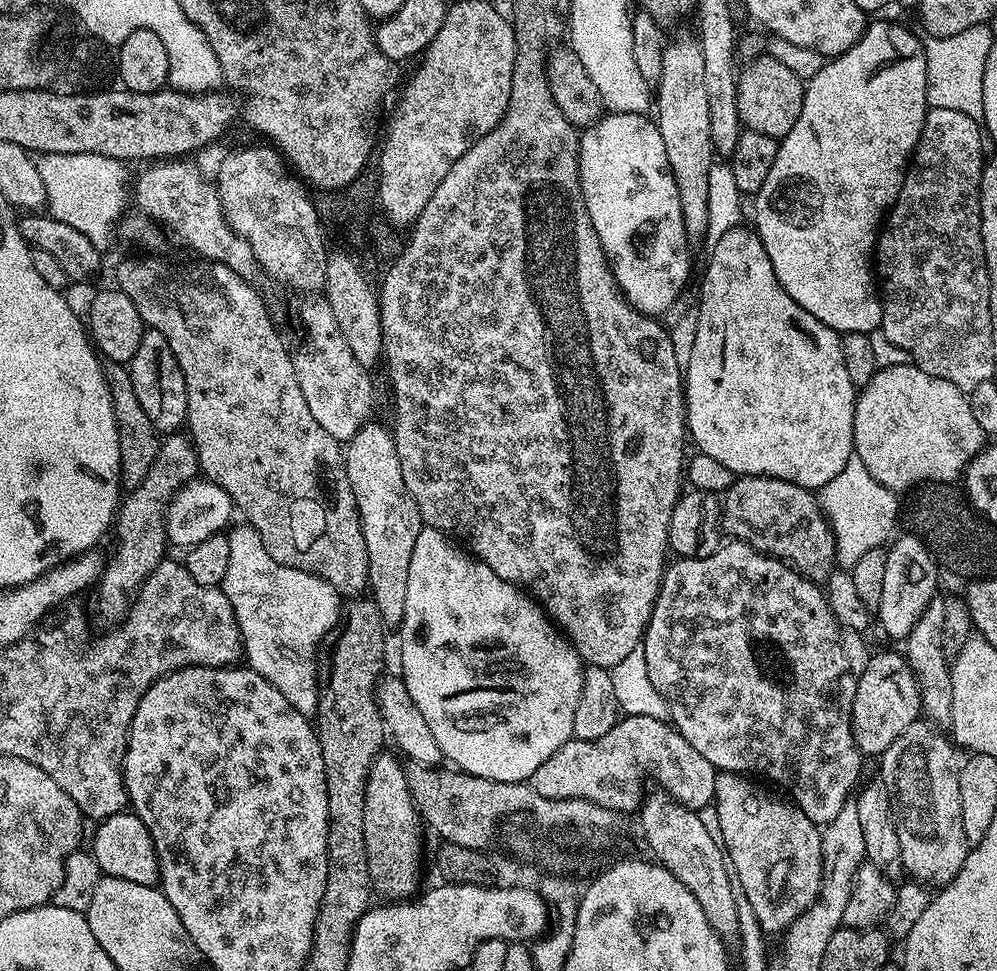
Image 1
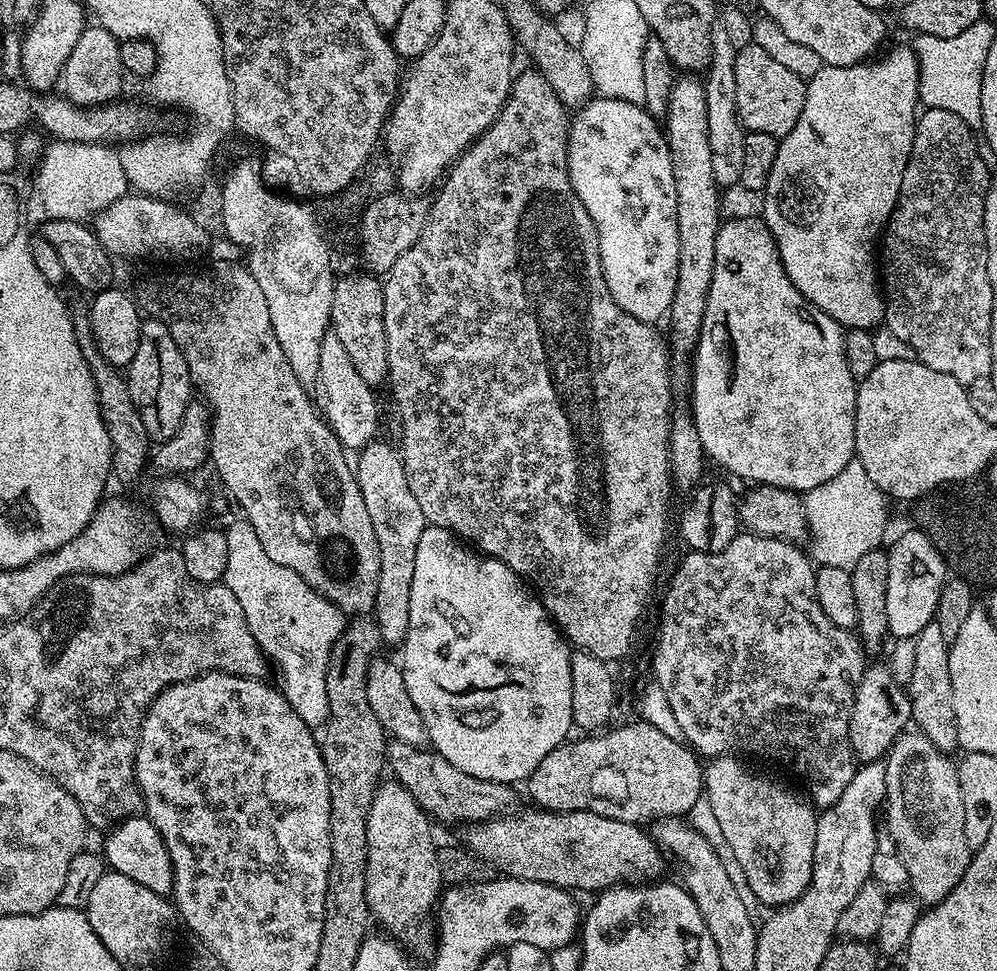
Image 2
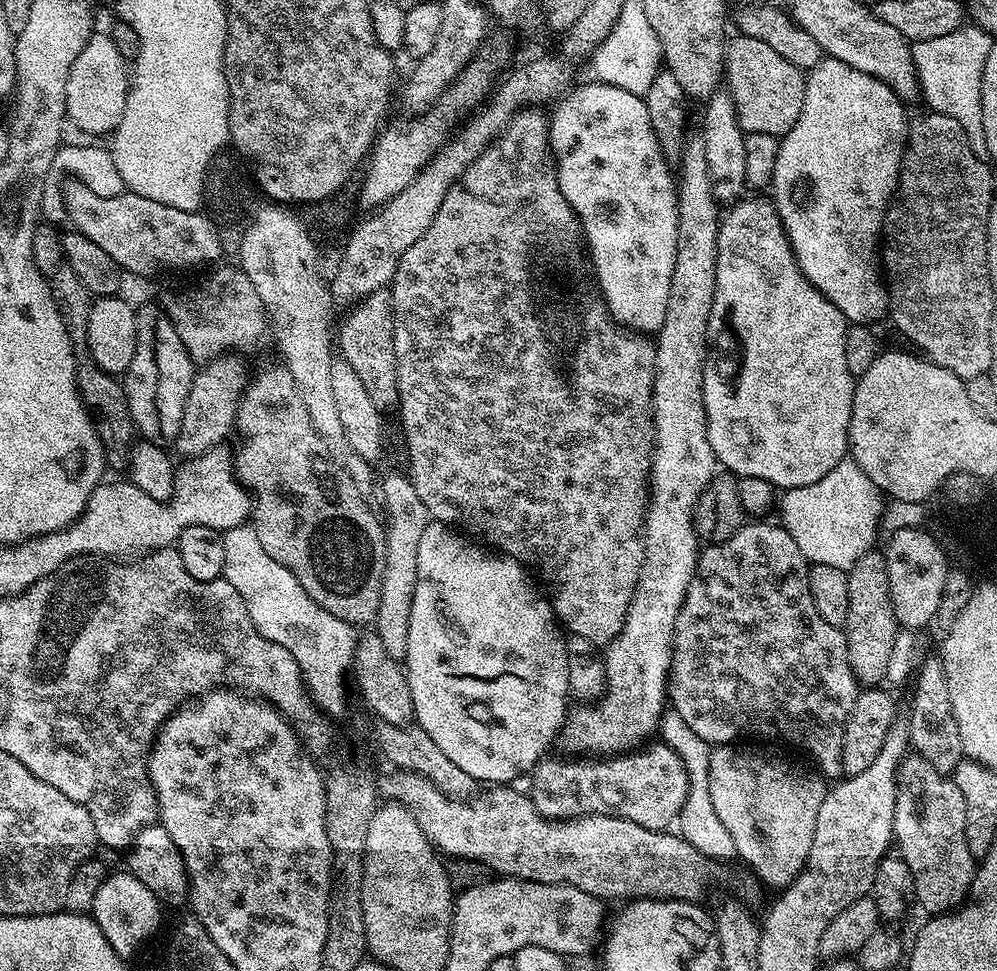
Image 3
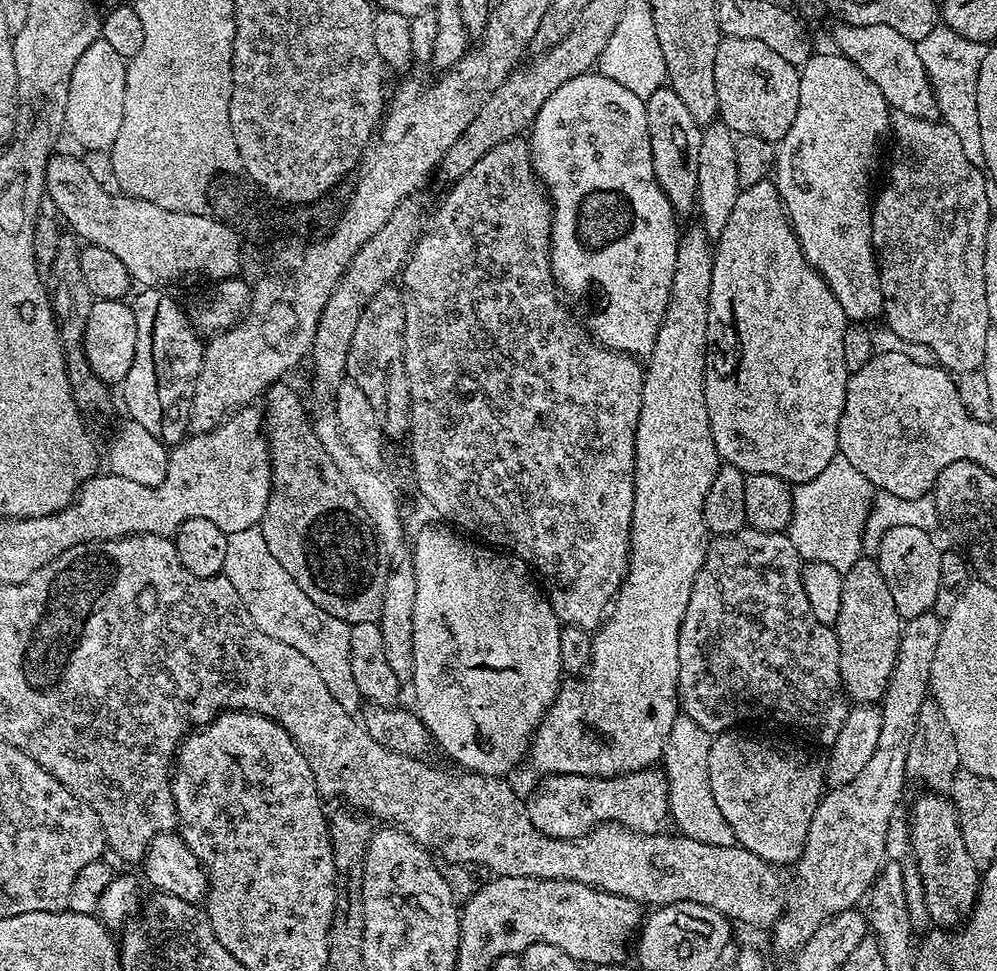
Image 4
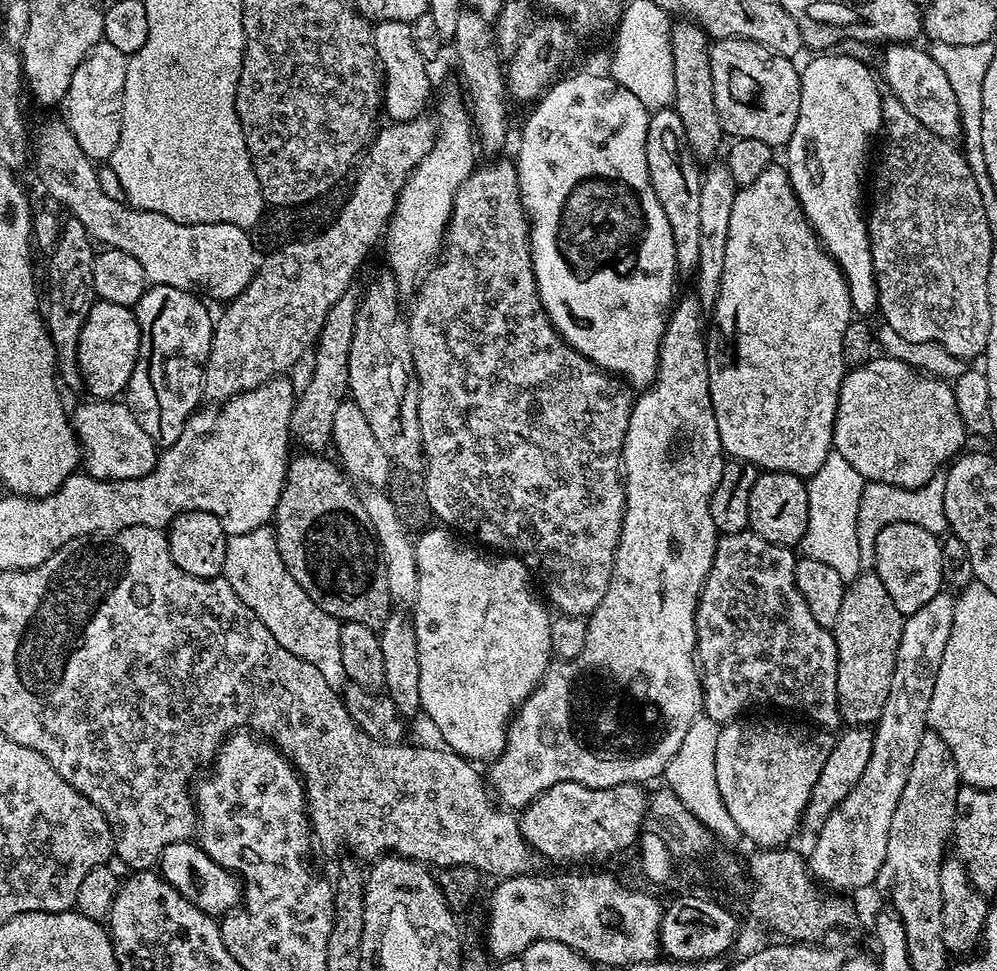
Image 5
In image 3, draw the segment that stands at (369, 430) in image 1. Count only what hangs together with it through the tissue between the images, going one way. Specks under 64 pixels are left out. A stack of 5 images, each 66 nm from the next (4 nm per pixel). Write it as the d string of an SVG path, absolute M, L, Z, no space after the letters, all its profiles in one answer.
M400 472L390 473L380 484L380 496L384 499L382 523L386 566L382 570L382 599L378 601L374 630L378 638L382 638L390 658L403 661L410 642L410 610L414 606L414 586L418 582L418 542L422 539L422 530L426 530L430 523L430 517L411 479Z

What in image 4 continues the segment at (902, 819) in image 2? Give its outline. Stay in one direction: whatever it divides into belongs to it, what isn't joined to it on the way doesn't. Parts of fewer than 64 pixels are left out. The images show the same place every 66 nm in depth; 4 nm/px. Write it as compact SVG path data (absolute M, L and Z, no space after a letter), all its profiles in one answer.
M928 794L916 808L914 844L924 878L924 901L931 923L940 930L956 930L971 916L980 894L981 869L970 858L966 842L962 842L960 813L944 794Z

